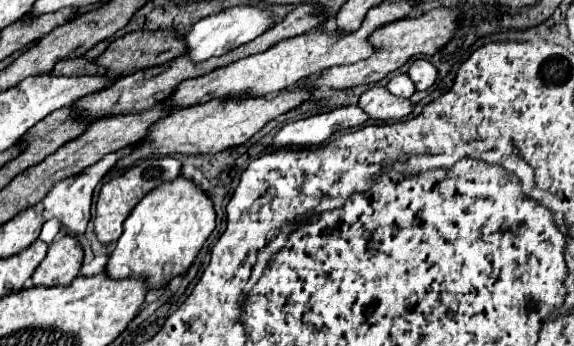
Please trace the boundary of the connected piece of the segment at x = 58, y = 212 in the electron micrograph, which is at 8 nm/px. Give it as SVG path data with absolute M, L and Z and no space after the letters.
M122 150L118 152L112 152L112 154L106 154L102 160L98 160L96 164L92 164L90 168L86 168L84 172L76 174L76 176L70 176L70 178L64 178L62 182L58 182L56 186L50 188L50 192L46 194L46 198L42 200L44 208L50 210L52 216L56 216L62 226L68 230L68 234L72 236L80 236L86 232L86 224L90 220L90 204L92 204L92 192L94 192L94 186L104 178L104 174L116 164L118 156L122 156Z

